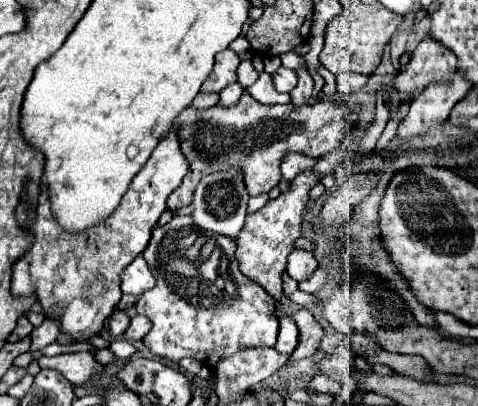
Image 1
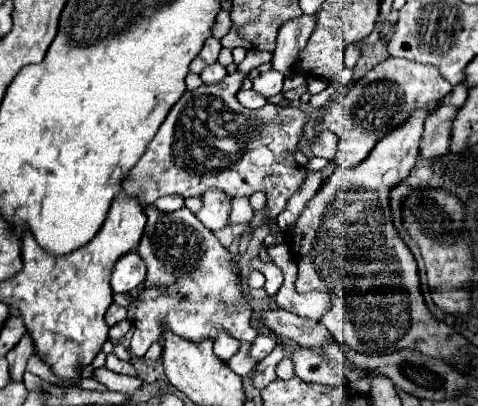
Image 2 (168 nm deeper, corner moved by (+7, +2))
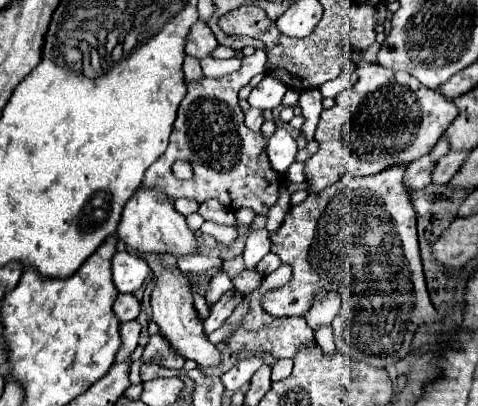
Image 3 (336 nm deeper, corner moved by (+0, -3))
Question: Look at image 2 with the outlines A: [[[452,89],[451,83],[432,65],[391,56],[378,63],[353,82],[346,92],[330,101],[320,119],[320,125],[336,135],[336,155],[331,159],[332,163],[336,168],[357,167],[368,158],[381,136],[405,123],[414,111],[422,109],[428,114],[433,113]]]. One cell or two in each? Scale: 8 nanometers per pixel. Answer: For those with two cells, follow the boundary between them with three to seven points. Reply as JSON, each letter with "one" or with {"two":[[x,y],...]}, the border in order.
{"A":"one"}

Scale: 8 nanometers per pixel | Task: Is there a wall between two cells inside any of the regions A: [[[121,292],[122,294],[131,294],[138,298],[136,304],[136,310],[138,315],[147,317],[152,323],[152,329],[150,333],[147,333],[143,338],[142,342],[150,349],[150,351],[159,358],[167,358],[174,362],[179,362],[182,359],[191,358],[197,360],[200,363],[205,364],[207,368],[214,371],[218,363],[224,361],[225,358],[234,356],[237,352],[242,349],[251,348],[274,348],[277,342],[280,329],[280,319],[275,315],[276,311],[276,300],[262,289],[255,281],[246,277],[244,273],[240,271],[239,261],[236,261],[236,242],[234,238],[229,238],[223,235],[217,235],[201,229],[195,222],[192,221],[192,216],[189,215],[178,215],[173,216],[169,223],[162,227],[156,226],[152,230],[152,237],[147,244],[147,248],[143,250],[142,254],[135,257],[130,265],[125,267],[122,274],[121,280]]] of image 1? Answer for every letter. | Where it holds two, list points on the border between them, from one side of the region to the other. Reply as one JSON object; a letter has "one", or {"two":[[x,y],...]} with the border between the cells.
{"A":{"two":[[142,254],[154,277],[155,283],[139,298]]}}

